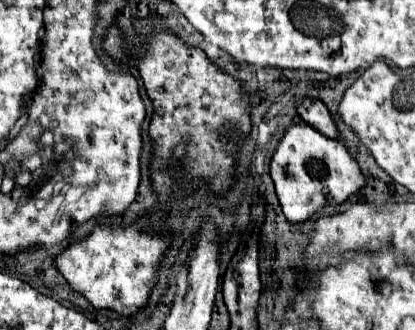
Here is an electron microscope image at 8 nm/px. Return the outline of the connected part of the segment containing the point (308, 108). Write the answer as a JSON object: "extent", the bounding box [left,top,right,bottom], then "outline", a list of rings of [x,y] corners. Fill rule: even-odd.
{"extent":[297,98,339,140],"outline":[[[305,98],[305,100],[297,106],[297,112],[299,112],[299,116],[305,120],[305,124],[313,126],[313,128],[319,130],[323,136],[333,138],[333,140],[339,138],[339,130],[337,130],[337,126],[335,126],[335,120],[333,120],[333,116],[329,114],[327,106],[325,106],[321,100]]]}

